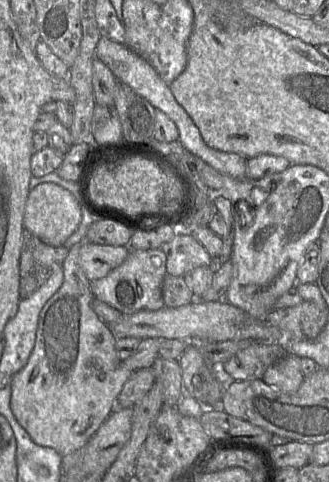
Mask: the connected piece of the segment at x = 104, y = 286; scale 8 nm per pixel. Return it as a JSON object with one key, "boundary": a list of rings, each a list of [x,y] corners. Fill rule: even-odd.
{"boundary":[[[159,249],[134,250],[107,276],[91,282],[93,298],[99,299],[120,311],[123,315],[141,310],[157,311],[164,307],[162,283],[166,273],[166,255]]]}

